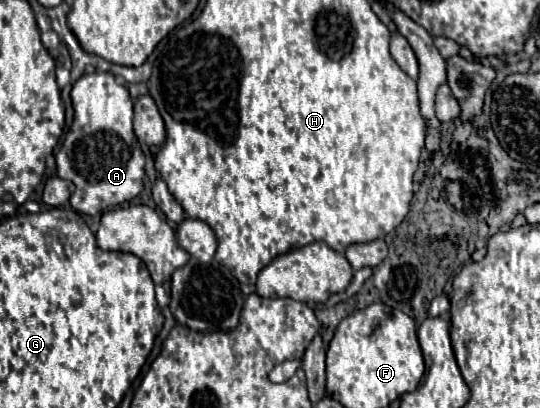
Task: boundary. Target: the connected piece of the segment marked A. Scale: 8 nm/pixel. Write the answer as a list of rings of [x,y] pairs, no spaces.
[[[93,72],[83,74],[71,90],[71,100],[75,108],[75,120],[71,130],[65,134],[65,140],[57,152],[57,174],[69,182],[75,184],[75,194],[71,196],[73,210],[95,216],[101,214],[107,206],[117,206],[123,202],[129,202],[143,190],[143,178],[145,178],[145,156],[139,148],[139,142],[133,134],[133,104],[129,98],[129,90],[115,82],[113,74],[109,72]]]

